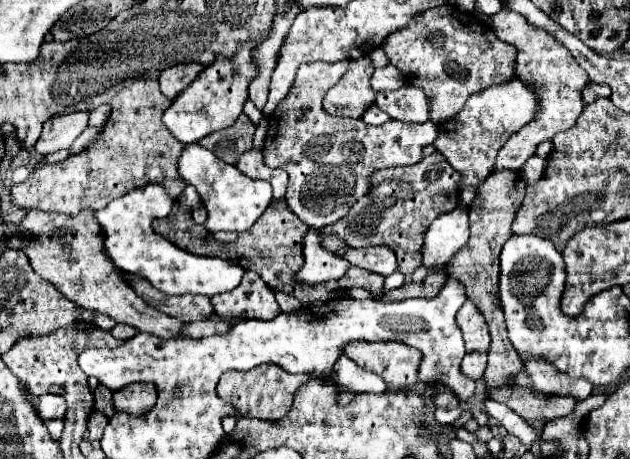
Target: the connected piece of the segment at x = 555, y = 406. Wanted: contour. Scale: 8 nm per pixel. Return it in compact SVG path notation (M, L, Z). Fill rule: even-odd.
M509 387L507 391L499 391L499 395L489 395L489 399L505 403L525 421L553 421L559 417L567 417L575 409L575 399L571 397L539 397L531 389Z

